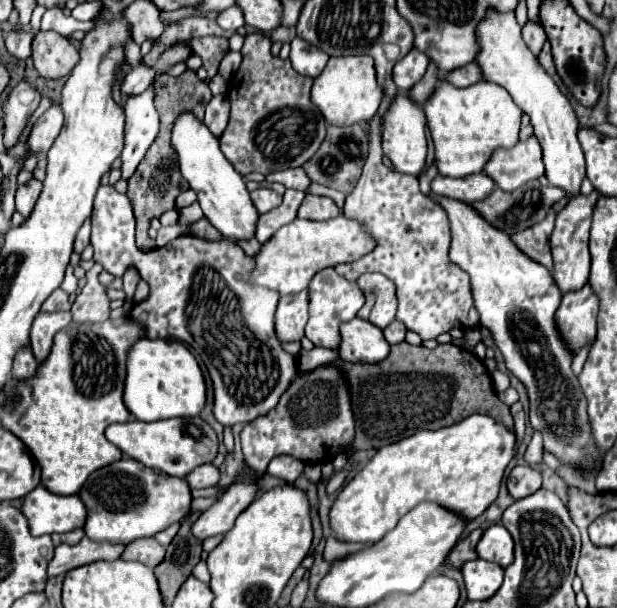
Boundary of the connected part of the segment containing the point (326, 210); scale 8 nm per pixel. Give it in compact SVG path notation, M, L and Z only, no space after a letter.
M307 194L297 210L297 218L305 218L305 220L331 220L337 214L339 208L331 198L313 196L313 194Z

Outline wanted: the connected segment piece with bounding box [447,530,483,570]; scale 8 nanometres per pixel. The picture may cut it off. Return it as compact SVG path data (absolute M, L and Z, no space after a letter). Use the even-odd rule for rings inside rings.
M473 530L467 538L459 540L459 544L451 550L449 558L447 558L447 564L451 564L453 568L461 570L461 566L469 560L477 560L477 552L475 552L475 544L479 542L483 530Z

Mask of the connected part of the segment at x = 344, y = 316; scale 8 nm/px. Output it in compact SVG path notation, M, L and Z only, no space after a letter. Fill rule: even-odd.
M325 268L317 272L307 288L309 292L309 322L305 328L305 336L315 344L323 348L337 348L341 342L339 336L339 324L353 320L359 312L359 308L365 304L363 292L357 288L355 282L345 280L339 276L333 268Z

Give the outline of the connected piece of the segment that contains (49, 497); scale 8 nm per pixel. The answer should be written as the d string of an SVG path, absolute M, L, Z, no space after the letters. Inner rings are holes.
M37 486L35 490L31 490L21 504L21 514L27 518L29 522L29 530L33 536L43 536L43 534L65 534L71 530L77 530L83 526L85 522L85 506L81 504L79 496L59 496L59 494L51 494L47 488Z

